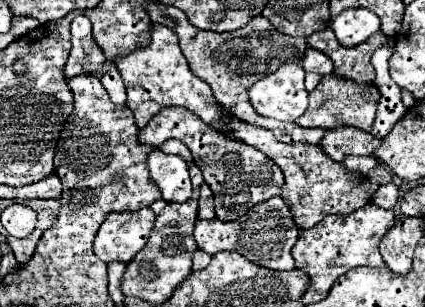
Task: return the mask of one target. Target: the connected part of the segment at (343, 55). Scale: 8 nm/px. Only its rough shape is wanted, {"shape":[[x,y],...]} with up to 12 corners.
{"shape":[[330,29],[308,37],[332,59],[336,77],[374,83],[370,57],[390,39],[382,31],[342,47]]}

